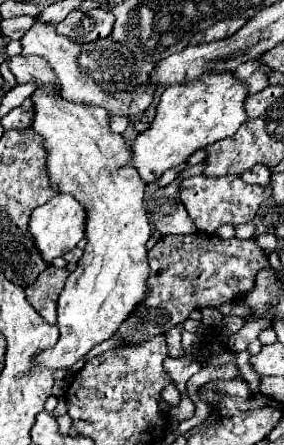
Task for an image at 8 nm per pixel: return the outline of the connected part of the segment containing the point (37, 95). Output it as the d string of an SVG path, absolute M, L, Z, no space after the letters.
M35 91L31 99L35 103L33 129L39 131L39 135L43 135L45 139L45 149L49 153L47 169L51 175L51 183L55 183L55 187L59 187L61 193L75 195L75 199L81 201L87 211L87 247L83 257L79 259L77 269L69 275L57 303L57 327L61 331L61 337L53 349L43 351L37 359L39 365L57 371L71 369L77 363L77 359L81 359L87 351L113 337L119 325L147 297L149 263L145 243L151 237L151 225L143 207L145 183L131 165L131 149L127 145L127 139L109 131L109 113L101 107L83 107L63 101L63 97L51 95L51 91Z

